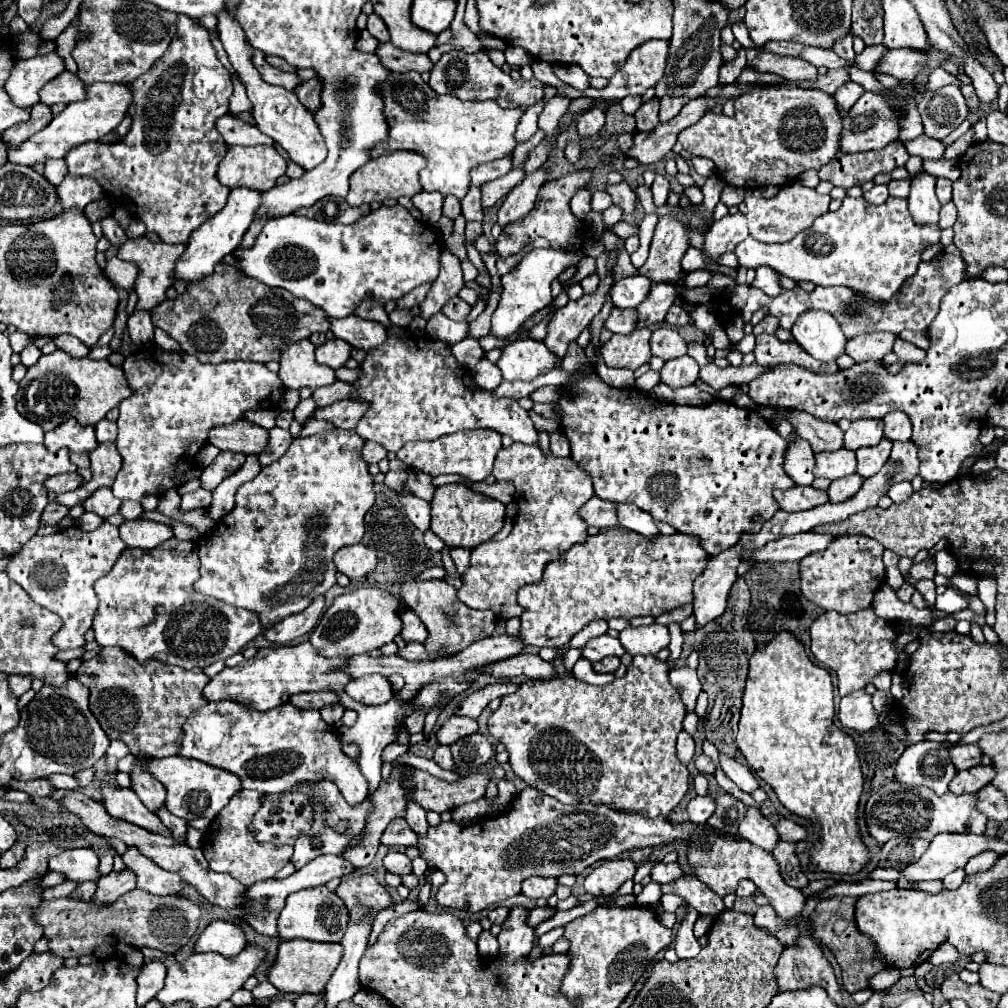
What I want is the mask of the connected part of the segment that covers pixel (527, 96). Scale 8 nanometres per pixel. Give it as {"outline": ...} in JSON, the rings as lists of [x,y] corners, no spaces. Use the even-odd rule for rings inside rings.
{"outline":[[[480,49],[476,53],[466,53],[466,51],[448,51],[448,53],[444,53],[442,59],[434,65],[428,85],[440,95],[456,93],[456,97],[460,97],[464,101],[492,99],[502,107],[524,105],[524,109],[528,109],[530,105],[534,105],[542,97],[542,83],[538,79],[530,79],[530,81],[525,81],[522,78],[512,79],[510,75],[506,75],[500,67],[496,67],[488,59],[486,49]]]}

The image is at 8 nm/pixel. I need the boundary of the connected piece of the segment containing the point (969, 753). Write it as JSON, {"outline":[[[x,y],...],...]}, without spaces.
{"outline":[[[954,745],[950,747],[950,759],[958,771],[976,767],[982,759],[982,753],[978,745]]]}

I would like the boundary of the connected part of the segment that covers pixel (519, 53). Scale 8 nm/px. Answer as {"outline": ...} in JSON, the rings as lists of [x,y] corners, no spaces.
{"outline":[[[508,47],[506,51],[504,51],[504,55],[506,55],[506,63],[510,65],[510,67],[524,67],[524,65],[530,65],[534,59],[526,53],[526,51],[522,51],[520,47]]]}

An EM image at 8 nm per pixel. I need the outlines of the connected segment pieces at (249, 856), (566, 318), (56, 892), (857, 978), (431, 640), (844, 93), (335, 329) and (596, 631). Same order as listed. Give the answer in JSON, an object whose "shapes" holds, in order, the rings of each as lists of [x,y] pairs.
{"shapes":[[[[242,789],[232,795],[230,803],[216,815],[202,839],[202,853],[208,861],[208,867],[218,873],[230,873],[236,877],[244,887],[250,887],[258,881],[274,877],[292,857],[290,845],[272,845],[256,841],[256,833],[250,829],[254,815],[262,805],[264,793]]],[[[608,277],[598,285],[598,291],[594,295],[584,295],[578,301],[568,301],[568,305],[560,307],[550,323],[548,323],[548,335],[544,339],[544,345],[552,349],[552,353],[560,353],[564,357],[568,341],[574,341],[582,329],[586,329],[592,321],[592,317],[602,309],[604,295],[610,291],[612,279]]],[[[64,881],[64,883],[56,885],[56,887],[50,887],[50,889],[44,893],[44,897],[46,897],[46,899],[54,899],[54,897],[68,897],[76,887],[78,887],[78,885],[76,885],[76,883],[72,883],[72,881]]],[[[828,897],[828,899],[822,899],[816,905],[814,913],[810,915],[814,937],[834,953],[838,965],[842,967],[842,985],[848,993],[872,989],[870,979],[876,973],[888,969],[888,963],[880,957],[874,939],[860,933],[860,929],[856,927],[856,917],[854,917],[856,901],[858,901],[858,897]]],[[[404,575],[404,583],[402,583],[402,601],[422,619],[422,623],[428,629],[428,641],[424,643],[426,653],[430,657],[436,657],[442,649],[446,649],[446,653],[456,655],[462,649],[466,649],[468,645],[472,645],[478,639],[490,637],[496,629],[496,615],[492,611],[476,611],[466,607],[458,595],[458,591],[448,585],[446,581],[440,579],[430,579],[430,581],[416,581],[416,577],[412,575]]],[[[848,81],[848,83],[844,83],[838,91],[836,91],[836,103],[842,107],[842,109],[850,109],[858,99],[860,99],[860,95],[864,93],[864,87],[862,85],[858,85],[858,83],[854,83],[854,81]]],[[[356,315],[346,317],[346,319],[330,319],[330,331],[338,339],[348,341],[352,347],[362,349],[362,351],[376,349],[388,339],[384,325],[360,319]]],[[[592,621],[588,623],[584,629],[580,629],[572,639],[570,639],[570,647],[584,647],[588,641],[592,641],[598,635],[604,635],[608,631],[608,625],[604,621]]]]}

